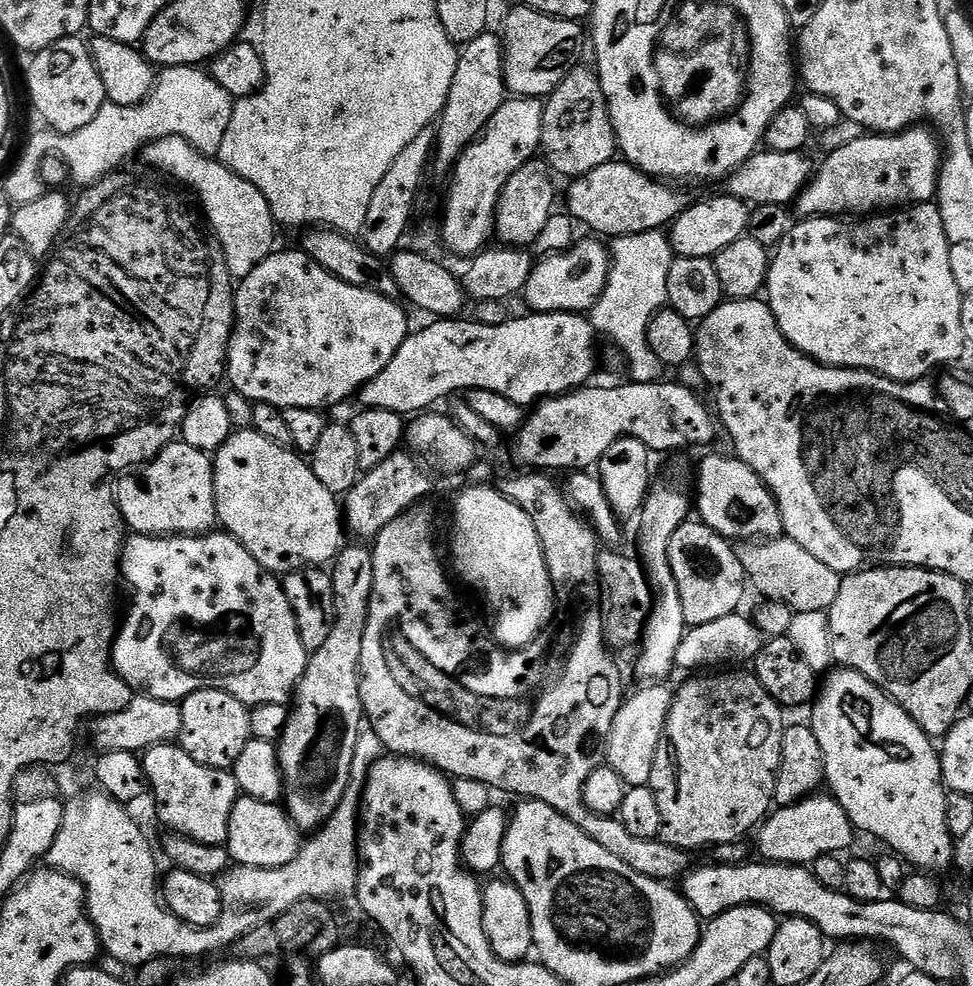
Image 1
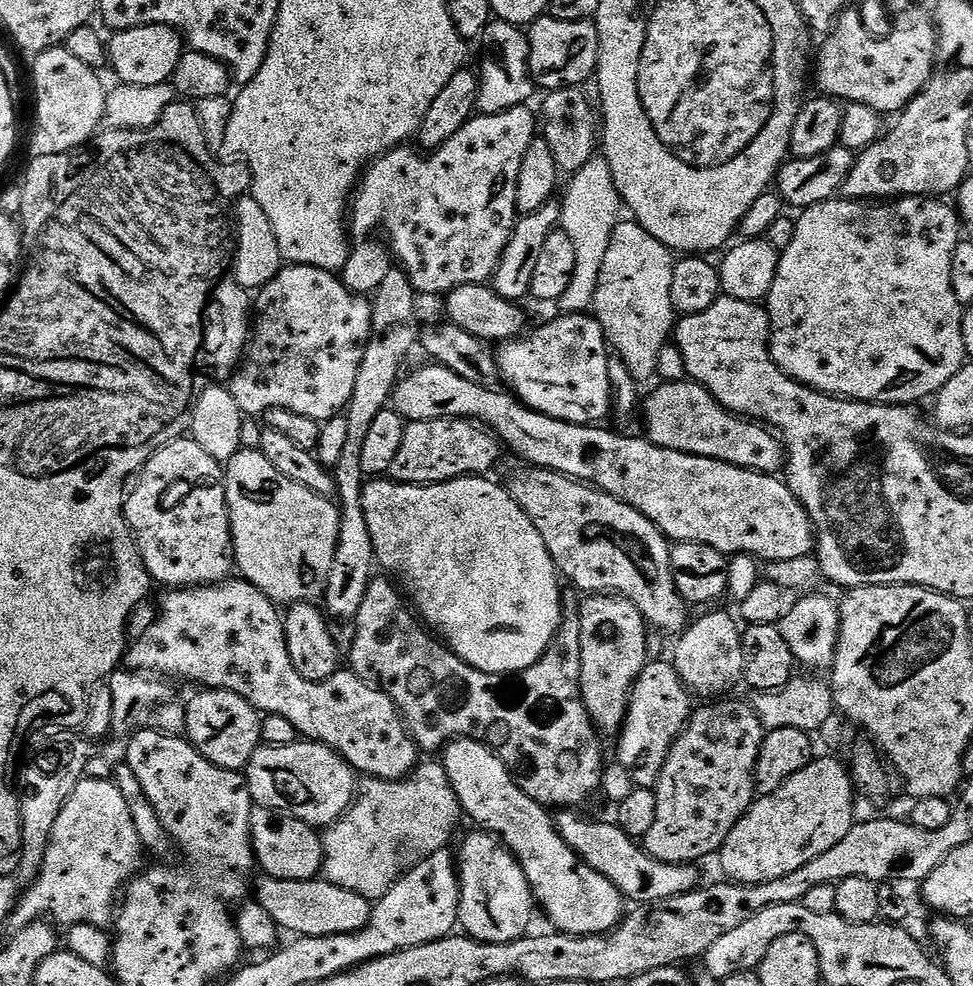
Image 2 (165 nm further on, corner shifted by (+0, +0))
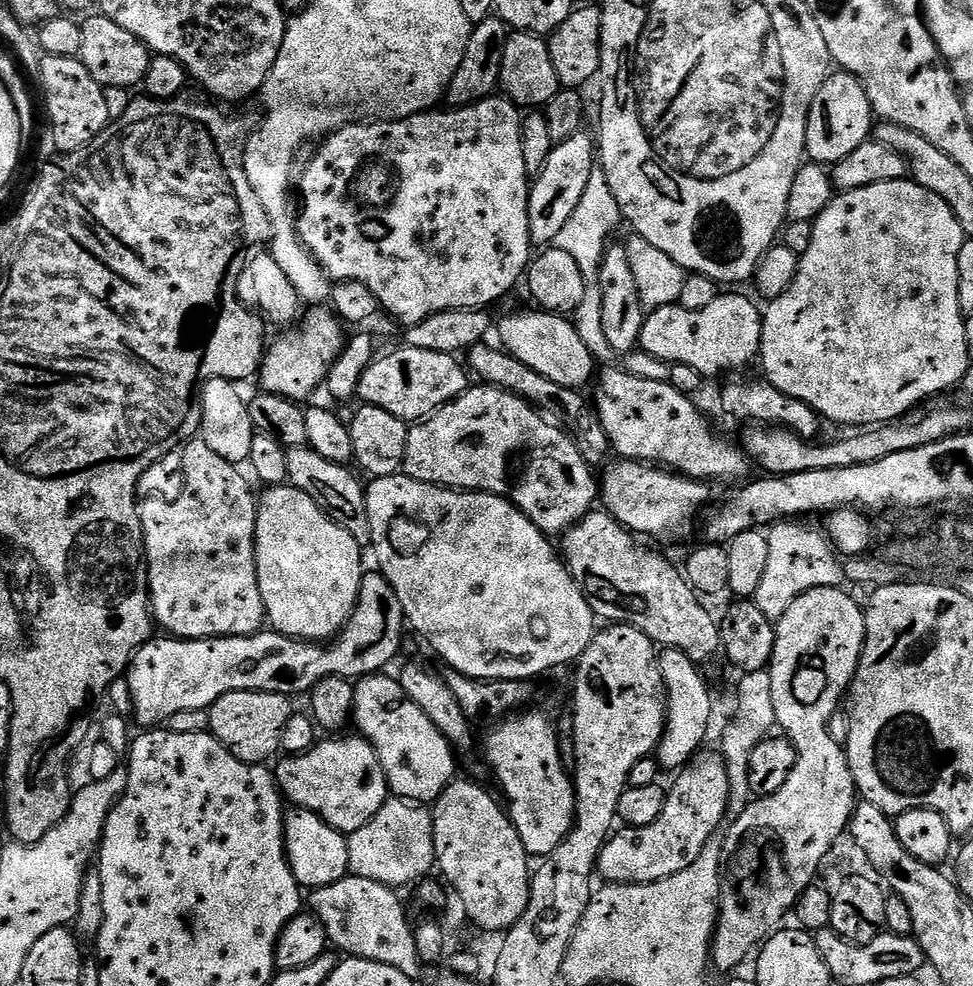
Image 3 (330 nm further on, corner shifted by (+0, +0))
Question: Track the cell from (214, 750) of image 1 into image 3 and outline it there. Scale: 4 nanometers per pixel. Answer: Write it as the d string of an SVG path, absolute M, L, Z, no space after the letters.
M228 692L207 709L208 727L216 740L242 762L264 764L281 751L282 730L294 715L292 704L281 692Z

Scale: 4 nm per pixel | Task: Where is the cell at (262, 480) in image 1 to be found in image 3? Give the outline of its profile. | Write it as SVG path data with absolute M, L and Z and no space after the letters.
M268 486L263 491L264 493L262 491L259 493L256 505L256 569L258 570L258 590L262 590L262 602L264 603L264 614L267 623L275 631L281 632L283 636L292 636L295 640L307 640L309 642L331 641L340 635L340 631L344 629L344 624L350 618L350 614L356 605L360 583L366 571L364 560L360 557L362 546L349 532L342 530L342 526L338 526L338 522L331 520L320 509L318 502L314 502L314 498L310 498L310 494L302 494L302 490L291 486Z

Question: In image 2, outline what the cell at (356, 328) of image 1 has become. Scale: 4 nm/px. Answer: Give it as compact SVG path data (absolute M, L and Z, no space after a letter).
M301 264L281 267L280 273L255 295L249 343L241 364L228 382L229 392L240 412L256 418L271 409L281 408L321 422L341 415L351 400L358 368L371 336L371 312L369 297L351 292L337 273Z

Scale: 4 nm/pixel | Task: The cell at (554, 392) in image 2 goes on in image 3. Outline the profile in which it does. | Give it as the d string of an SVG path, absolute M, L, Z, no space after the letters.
M608 366L599 373L595 388L594 415L602 422L602 430L606 430L608 441L612 443L612 452L617 457L639 460L642 464L667 468L679 472L681 476L705 482L736 480L739 476L746 475L748 468L750 469L750 461L744 455L743 447L737 441L735 444L722 433L715 432L711 422L696 409L697 401L679 392L668 380L647 380L624 371L623 367Z

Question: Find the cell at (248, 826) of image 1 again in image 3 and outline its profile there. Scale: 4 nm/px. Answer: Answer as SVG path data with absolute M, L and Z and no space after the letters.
M293 807L284 817L284 849L288 865L301 889L311 890L338 882L348 871L348 836L331 828L322 817Z

